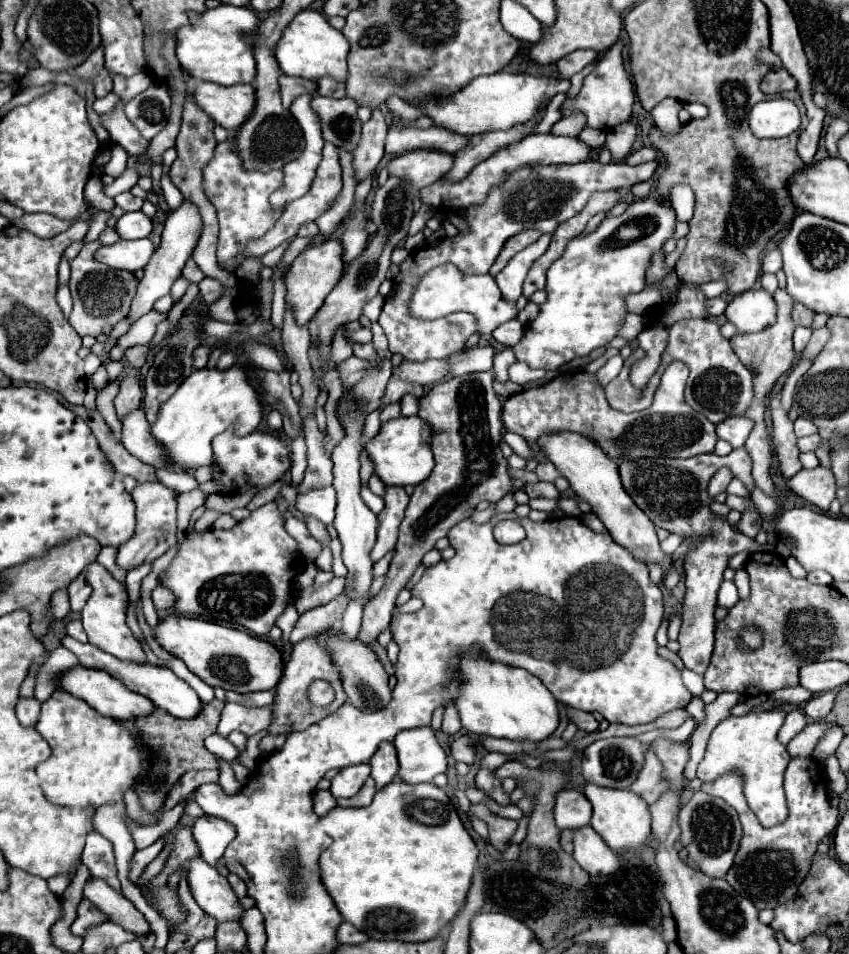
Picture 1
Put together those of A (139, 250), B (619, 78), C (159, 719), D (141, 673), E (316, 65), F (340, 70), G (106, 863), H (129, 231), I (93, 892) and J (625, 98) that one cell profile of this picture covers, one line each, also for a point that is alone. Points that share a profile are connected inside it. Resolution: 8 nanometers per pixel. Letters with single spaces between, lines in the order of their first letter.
A
B J
C
D
E F
G
H
I

